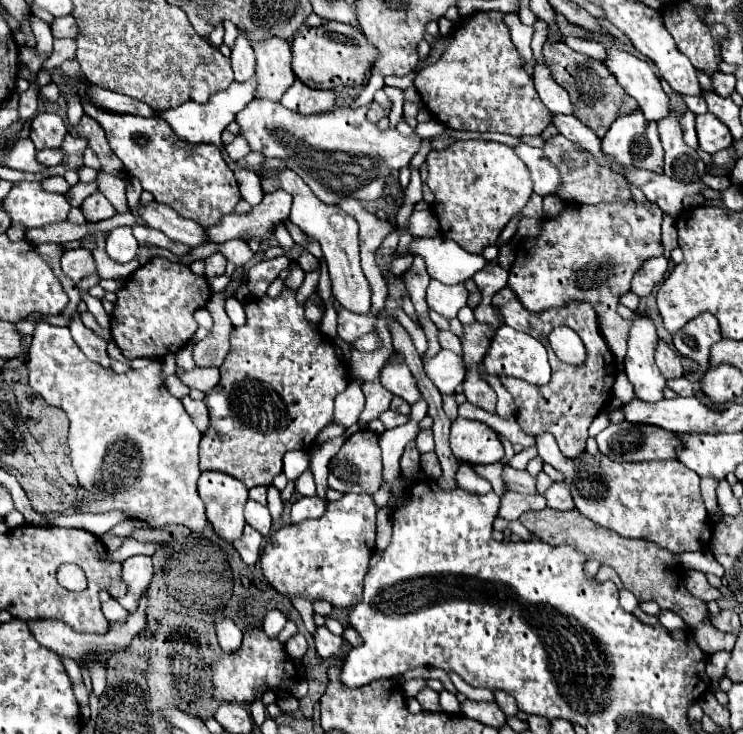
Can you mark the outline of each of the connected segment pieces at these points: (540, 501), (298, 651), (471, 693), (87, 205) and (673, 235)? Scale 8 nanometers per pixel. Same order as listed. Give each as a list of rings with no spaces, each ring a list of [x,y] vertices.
[[[508,490],[502,496],[502,504],[500,504],[498,516],[502,516],[504,520],[518,520],[522,512],[542,510],[542,508],[546,508],[544,496],[538,496],[538,494],[520,494],[520,492],[510,492]]]
[[[298,632],[296,636],[292,636],[290,638],[290,648],[286,648],[286,652],[294,658],[294,660],[300,660],[300,658],[304,658],[304,654],[306,654],[306,650],[308,650],[308,644],[306,644],[306,638]]]
[[[449,672],[449,677],[458,692],[463,693],[467,699],[473,701],[495,701],[492,691],[486,688],[474,688],[465,683],[457,674]]]
[[[96,192],[96,194],[88,196],[82,202],[82,212],[84,212],[88,222],[100,222],[100,220],[112,218],[116,214],[114,206],[108,202],[108,198],[102,192]]]
[[[663,216],[662,221],[662,245],[663,255],[670,259],[671,251],[678,247],[678,235],[674,218]]]

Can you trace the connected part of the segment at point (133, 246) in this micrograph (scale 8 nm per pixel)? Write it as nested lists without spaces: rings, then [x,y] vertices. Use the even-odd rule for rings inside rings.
[[[122,226],[122,228],[114,228],[108,236],[106,236],[106,252],[112,260],[126,264],[130,260],[136,258],[138,252],[138,242],[132,236],[130,226]]]

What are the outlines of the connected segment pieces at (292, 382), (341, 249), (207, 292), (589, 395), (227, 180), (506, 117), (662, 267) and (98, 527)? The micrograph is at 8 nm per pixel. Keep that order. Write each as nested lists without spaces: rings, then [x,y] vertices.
[[[286,286],[280,292],[280,296],[276,296],[276,298],[262,296],[262,298],[252,298],[246,304],[246,308],[244,308],[246,310],[246,324],[242,328],[234,328],[232,334],[230,334],[230,352],[228,352],[224,364],[220,366],[220,384],[214,390],[210,390],[206,394],[206,398],[204,398],[204,402],[208,406],[208,412],[210,412],[210,426],[202,434],[202,442],[200,442],[200,470],[202,472],[204,470],[216,470],[216,472],[230,474],[230,476],[242,480],[248,488],[254,488],[254,486],[270,486],[272,484],[272,478],[282,472],[282,456],[288,450],[308,450],[314,444],[316,436],[332,422],[332,418],[334,418],[334,398],[336,398],[338,392],[344,392],[346,386],[348,386],[348,368],[338,358],[334,344],[330,344],[330,340],[320,334],[320,330],[318,330],[316,324],[310,324],[306,320],[304,312],[306,312],[306,304],[308,302],[316,302],[318,306],[324,308],[324,300],[320,296],[310,296],[308,300],[298,302],[296,300],[296,290],[290,290]]]
[[[250,152],[246,158],[234,160],[234,164],[238,168],[246,168],[256,172],[260,178],[270,178],[270,174],[274,174],[274,178],[278,178],[280,188],[284,188],[286,192],[290,192],[294,196],[294,204],[292,204],[292,212],[290,212],[290,220],[300,226],[308,236],[314,236],[324,252],[326,264],[328,264],[328,272],[330,272],[330,280],[332,280],[332,294],[336,296],[336,300],[350,312],[356,314],[368,314],[370,312],[370,284],[360,268],[360,252],[358,252],[358,222],[342,212],[338,206],[328,206],[322,200],[314,198],[312,190],[302,182],[302,178],[298,178],[298,174],[294,174],[292,170],[276,170],[276,168],[264,168],[264,154],[258,152]]]
[[[152,258],[144,266],[140,266],[128,280],[126,284],[116,292],[118,300],[114,304],[112,320],[110,320],[110,332],[118,348],[126,358],[162,358],[170,352],[178,352],[182,346],[186,346],[196,332],[198,324],[194,320],[194,312],[198,308],[204,308],[212,296],[212,290],[206,282],[206,278],[200,278],[192,274],[192,270],[184,264],[170,262],[168,258]]]
[[[502,288],[500,292],[496,292],[492,298],[492,304],[500,310],[506,324],[510,324],[516,330],[528,332],[542,342],[548,342],[548,334],[552,332],[552,328],[562,326],[562,324],[570,326],[584,340],[588,358],[582,366],[564,364],[552,352],[550,344],[546,344],[548,356],[550,356],[550,366],[552,366],[552,380],[546,386],[530,386],[528,382],[522,382],[516,378],[506,378],[506,376],[500,378],[502,384],[508,388],[508,392],[516,400],[520,428],[530,436],[550,432],[556,438],[558,446],[563,446],[564,450],[567,450],[567,457],[576,458],[586,448],[588,428],[590,428],[592,420],[610,402],[612,386],[614,386],[614,378],[616,378],[616,360],[600,334],[596,312],[588,304],[582,304],[582,302],[570,302],[564,308],[552,308],[546,312],[530,312],[518,302],[518,298],[514,294],[510,294],[508,288]]]
[[[82,102],[82,106],[84,106],[84,112],[104,128],[112,152],[124,162],[127,176],[140,180],[142,188],[148,190],[156,202],[172,206],[182,218],[196,220],[204,228],[216,226],[222,220],[222,216],[230,214],[234,210],[234,206],[238,204],[238,200],[240,200],[238,182],[234,178],[234,172],[228,168],[228,164],[224,162],[224,158],[216,146],[184,144],[174,134],[174,130],[170,130],[170,124],[158,116],[156,118],[142,118],[142,116],[132,116],[132,114],[110,114],[110,112],[104,112],[88,102]]]
[[[498,10],[472,14],[462,26],[454,26],[450,44],[434,64],[416,74],[414,88],[432,116],[452,130],[534,136],[552,124],[552,112],[540,100]]]
[[[664,256],[658,258],[648,258],[638,274],[634,274],[632,278],[632,292],[636,292],[638,296],[648,296],[652,292],[652,288],[664,278],[668,268],[668,260]]]
[[[112,510],[112,512],[104,512],[104,514],[50,514],[46,516],[48,522],[52,522],[54,526],[74,526],[74,528],[84,528],[96,536],[106,534],[112,526],[124,522],[128,516],[122,510]]]

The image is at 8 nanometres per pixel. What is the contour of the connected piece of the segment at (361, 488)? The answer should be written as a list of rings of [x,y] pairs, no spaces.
[[[364,428],[356,434],[352,434],[346,444],[340,448],[340,452],[330,460],[330,476],[328,486],[332,490],[338,490],[342,494],[346,492],[366,492],[374,494],[380,488],[382,480],[382,460],[380,460],[380,446],[378,446],[378,434]]]

